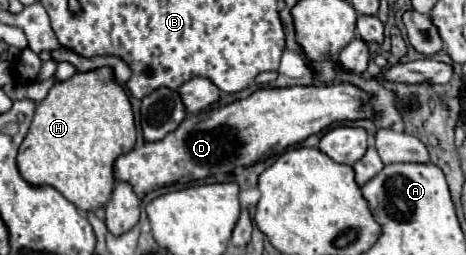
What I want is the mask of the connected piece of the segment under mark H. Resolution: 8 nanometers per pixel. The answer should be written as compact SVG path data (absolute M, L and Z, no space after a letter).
M99 68L87 74L75 74L65 82L55 82L43 102L37 104L31 128L19 148L17 168L31 186L53 186L81 212L103 208L113 192L115 174L113 162L117 156L131 152L135 146L137 129L131 102L125 90L113 80L111 68Z

